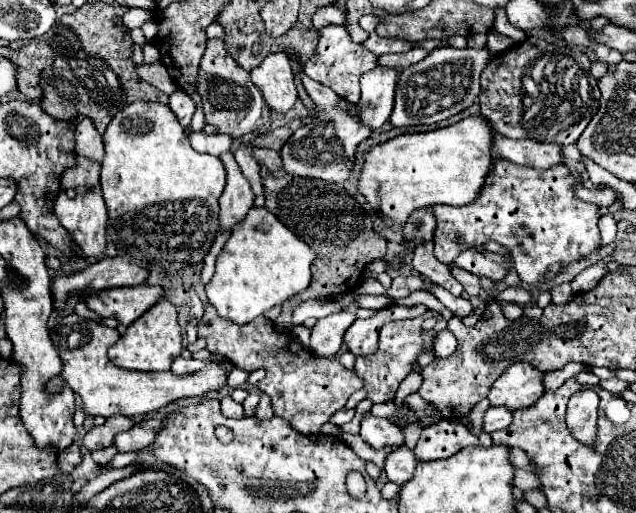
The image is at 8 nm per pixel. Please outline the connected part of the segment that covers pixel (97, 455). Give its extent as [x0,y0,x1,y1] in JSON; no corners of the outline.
[92,445,118,465]

